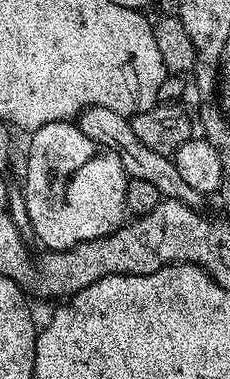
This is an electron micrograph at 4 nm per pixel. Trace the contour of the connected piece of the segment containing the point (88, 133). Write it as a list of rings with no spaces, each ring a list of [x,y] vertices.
[[[94,106],[87,107],[76,122],[86,137],[91,137],[97,144],[104,145],[105,148],[112,148],[122,156],[122,164],[127,178],[151,182],[160,191],[163,198],[178,200],[190,207],[198,207],[201,204],[202,197],[196,189],[193,189],[192,185],[185,182],[184,177],[181,177],[173,158],[155,153],[144,145],[132,131],[130,119],[127,116],[104,109],[103,106]]]

